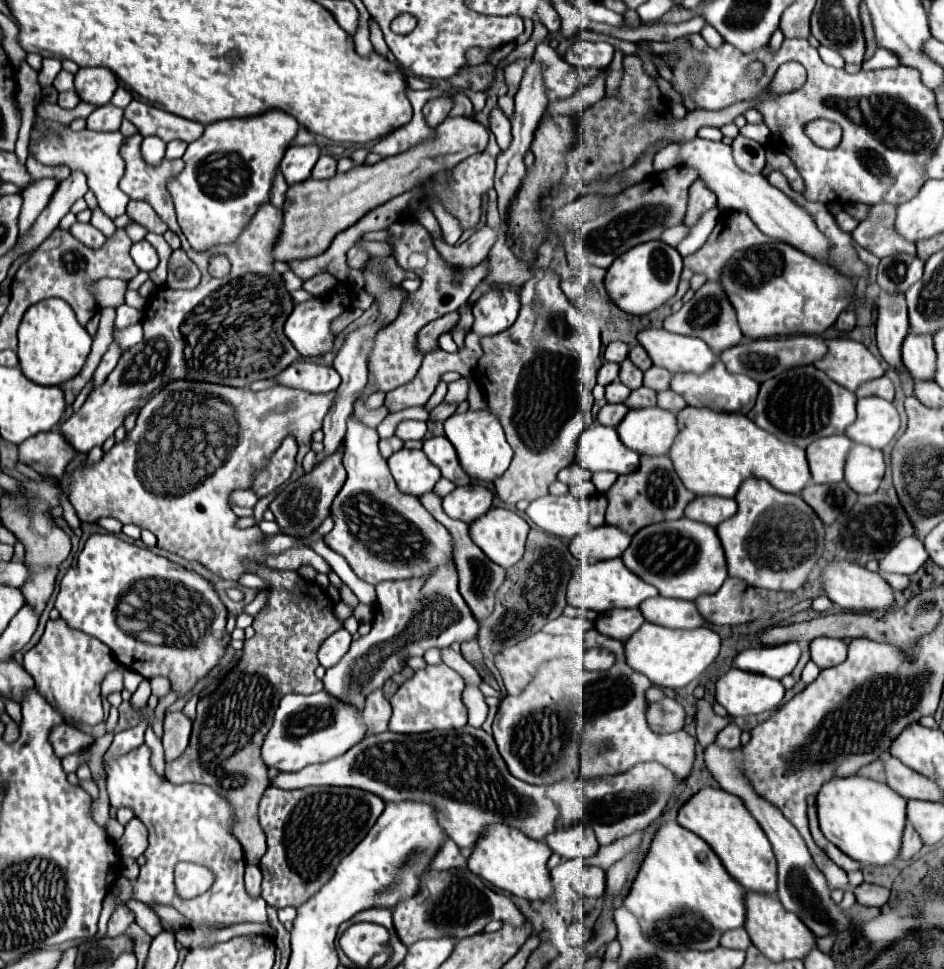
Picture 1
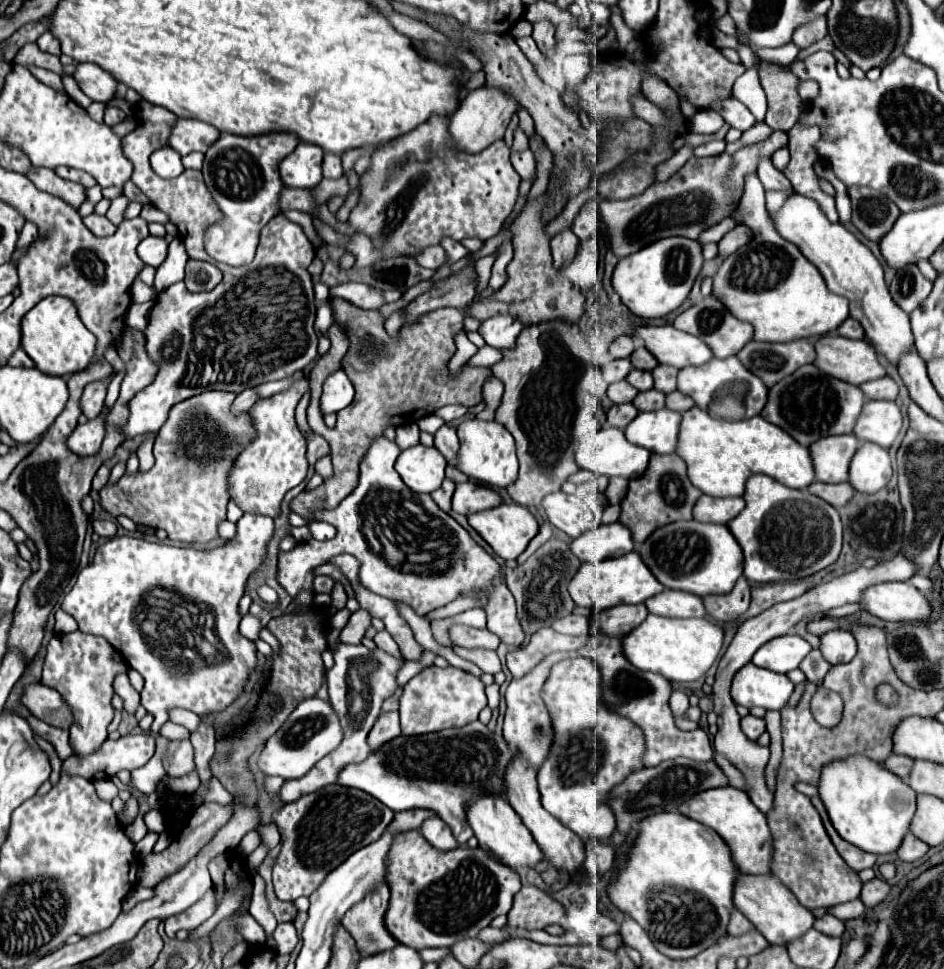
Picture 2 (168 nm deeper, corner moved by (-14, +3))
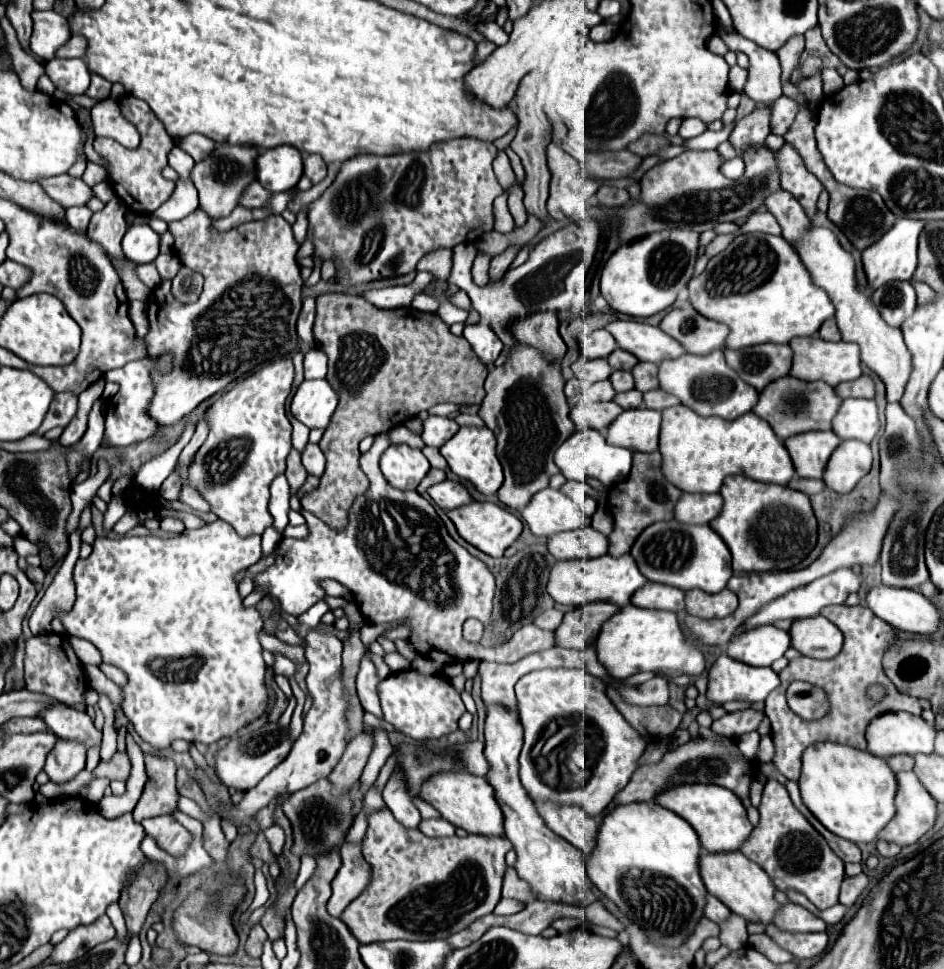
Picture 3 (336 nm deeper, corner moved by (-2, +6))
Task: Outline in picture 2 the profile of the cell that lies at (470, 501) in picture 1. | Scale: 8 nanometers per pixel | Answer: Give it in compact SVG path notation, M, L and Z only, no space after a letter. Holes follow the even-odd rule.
M477 481L459 483L453 495L453 511L467 515L467 517L485 509L499 507L499 505L501 505L499 493Z

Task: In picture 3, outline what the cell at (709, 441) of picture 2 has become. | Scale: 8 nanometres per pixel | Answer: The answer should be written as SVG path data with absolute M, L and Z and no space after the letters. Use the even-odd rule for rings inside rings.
M683 404L671 406L663 410L659 452L663 456L663 476L683 492L719 492L723 478L729 474L743 474L757 482L773 484L787 484L795 474L783 440L753 412L735 420L723 420L719 416L703 418Z

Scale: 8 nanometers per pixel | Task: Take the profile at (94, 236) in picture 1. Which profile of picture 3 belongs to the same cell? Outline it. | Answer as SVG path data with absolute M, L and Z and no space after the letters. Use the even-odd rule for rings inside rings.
M79 206L79 208L67 208L65 210L65 216L67 216L67 222L77 228L77 230L87 230L89 226L89 220L91 220L91 210L87 206Z

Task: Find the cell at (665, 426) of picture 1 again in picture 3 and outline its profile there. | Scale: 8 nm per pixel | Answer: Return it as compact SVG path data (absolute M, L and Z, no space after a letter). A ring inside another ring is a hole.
M649 408L625 410L607 428L607 444L623 446L631 452L655 452L659 442L661 412Z

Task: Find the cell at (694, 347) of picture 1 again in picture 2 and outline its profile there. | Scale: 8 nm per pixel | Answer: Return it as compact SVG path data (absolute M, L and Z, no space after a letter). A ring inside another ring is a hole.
M673 325L639 327L635 337L645 341L645 347L657 357L659 363L683 369L687 365L703 365L711 361L711 347L699 337L679 331Z

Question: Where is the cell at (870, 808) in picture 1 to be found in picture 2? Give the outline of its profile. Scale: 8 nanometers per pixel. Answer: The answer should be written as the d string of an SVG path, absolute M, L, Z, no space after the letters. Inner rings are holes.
M859 755L825 765L821 773L821 783L819 783L819 795L827 807L827 813L831 817L835 831L849 843L855 843L859 849L869 851L873 855L895 853L905 833L909 831L911 819L915 815L915 791L909 785L905 785L897 775L889 773L881 763L875 763Z

